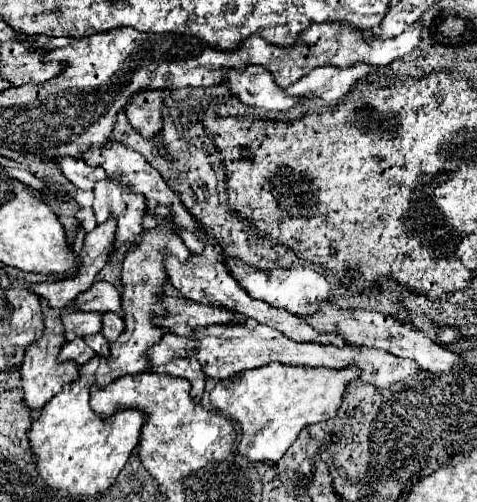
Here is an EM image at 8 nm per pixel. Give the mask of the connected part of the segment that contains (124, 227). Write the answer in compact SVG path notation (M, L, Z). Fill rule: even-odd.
M104 178L94 186L94 212L98 224L106 222L110 216L116 218L116 246L122 242L132 242L144 228L142 218L146 212L146 198L128 190L116 178Z

